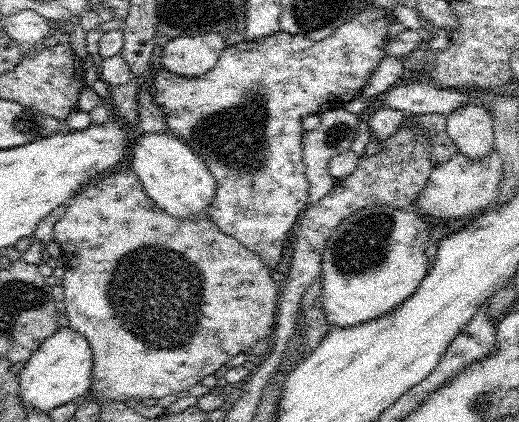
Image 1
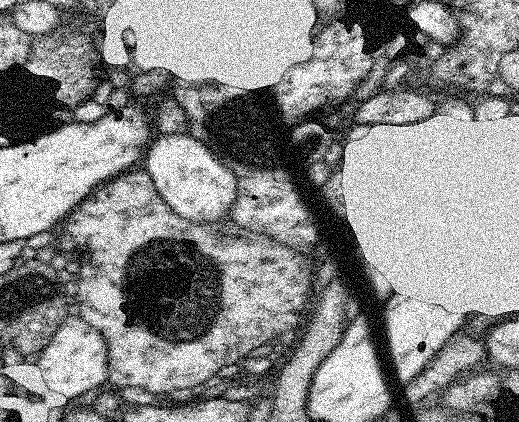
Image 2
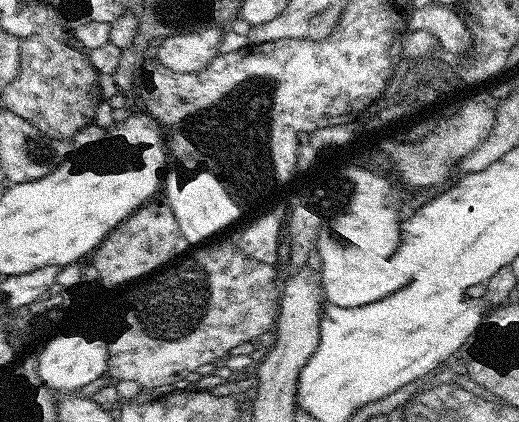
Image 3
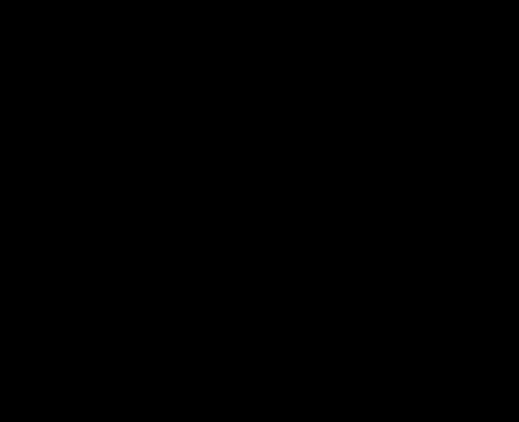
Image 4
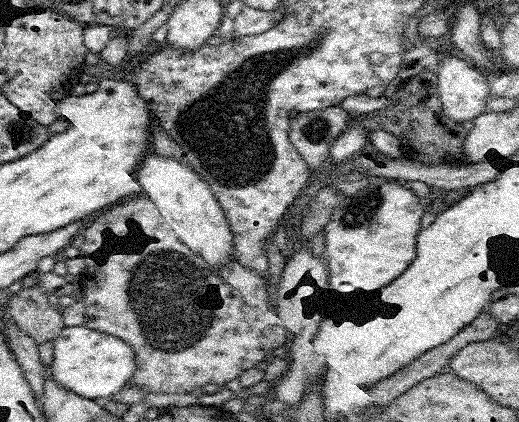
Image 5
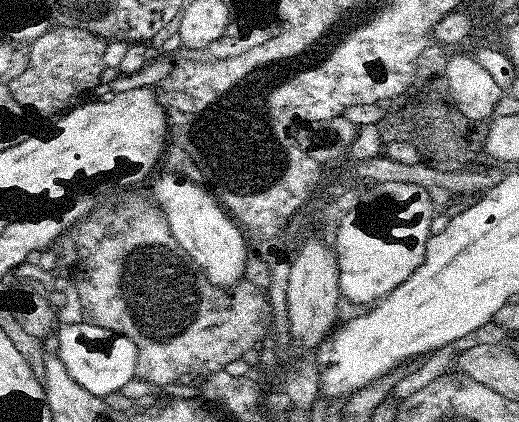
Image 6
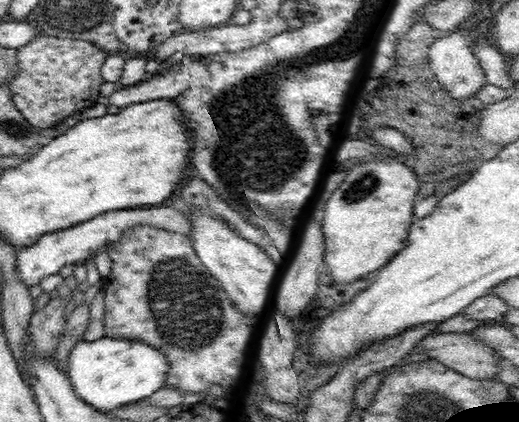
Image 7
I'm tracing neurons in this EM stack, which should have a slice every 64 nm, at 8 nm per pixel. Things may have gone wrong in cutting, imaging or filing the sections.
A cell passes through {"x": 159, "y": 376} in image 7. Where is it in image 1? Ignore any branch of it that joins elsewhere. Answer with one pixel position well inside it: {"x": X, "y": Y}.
{"x": 61, "y": 371}

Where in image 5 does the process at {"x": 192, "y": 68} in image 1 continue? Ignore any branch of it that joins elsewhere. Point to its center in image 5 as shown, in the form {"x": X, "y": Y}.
{"x": 195, "y": 23}

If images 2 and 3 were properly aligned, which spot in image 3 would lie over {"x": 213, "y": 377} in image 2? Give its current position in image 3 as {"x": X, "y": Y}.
{"x": 194, "y": 374}

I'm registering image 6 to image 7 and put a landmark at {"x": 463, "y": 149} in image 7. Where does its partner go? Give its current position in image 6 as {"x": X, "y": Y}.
{"x": 479, "y": 164}

